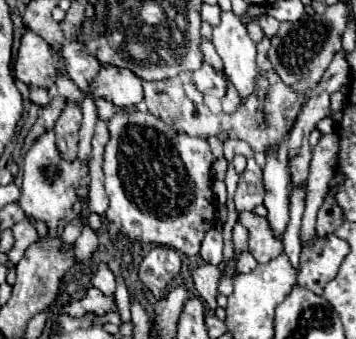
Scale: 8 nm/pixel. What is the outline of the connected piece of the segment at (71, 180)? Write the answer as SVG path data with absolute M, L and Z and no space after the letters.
M54 130L44 132L36 138L24 158L24 180L22 180L22 196L18 200L20 208L28 218L40 220L48 226L48 236L58 238L66 224L76 220L74 204L76 200L82 202L82 226L90 226L94 232L102 228L102 218L88 208L88 186L90 186L90 170L88 164L80 158L66 160L56 148L56 134Z

